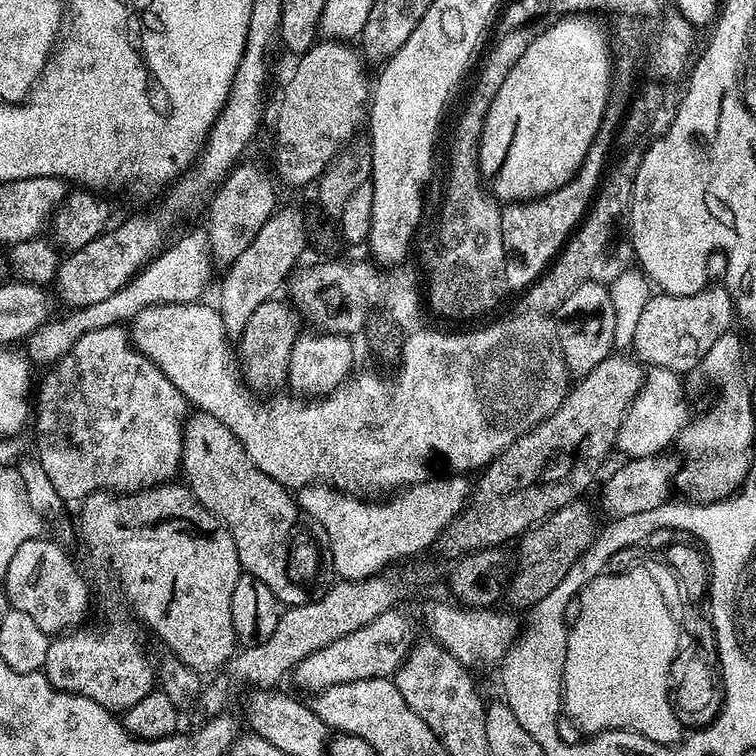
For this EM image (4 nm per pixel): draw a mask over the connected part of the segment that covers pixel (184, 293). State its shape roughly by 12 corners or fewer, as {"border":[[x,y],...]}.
{"border":[[200,228],[157,253],[122,291],[50,320],[25,341],[50,366],[82,334],[156,304],[199,301],[214,269]]}

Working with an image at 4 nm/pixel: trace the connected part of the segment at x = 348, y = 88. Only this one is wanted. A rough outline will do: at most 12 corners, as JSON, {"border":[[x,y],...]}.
{"border":[[301,53],[276,118],[276,170],[317,181],[365,123],[363,57]]}

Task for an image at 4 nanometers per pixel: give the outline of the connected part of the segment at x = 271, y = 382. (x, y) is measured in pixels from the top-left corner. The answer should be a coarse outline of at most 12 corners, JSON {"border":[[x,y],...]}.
{"border":[[273,298],[238,338],[242,379],[256,394],[285,387],[301,317]]}

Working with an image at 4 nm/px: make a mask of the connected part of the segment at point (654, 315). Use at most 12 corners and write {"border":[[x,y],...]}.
{"border":[[725,285],[651,295],[631,349],[694,372],[733,327]]}

